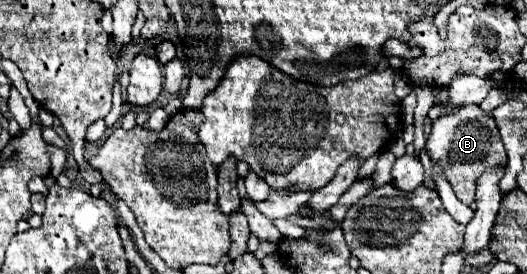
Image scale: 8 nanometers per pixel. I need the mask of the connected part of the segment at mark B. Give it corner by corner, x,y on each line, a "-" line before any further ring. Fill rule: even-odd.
477,104
463,106
455,114
433,120
431,134
425,142
425,152
431,160
439,162
455,196
463,204
475,202
475,184
487,168
503,166
507,162
507,152
503,148
495,120
487,112
483,112
-
463,122
471,122
471,124
463,124

